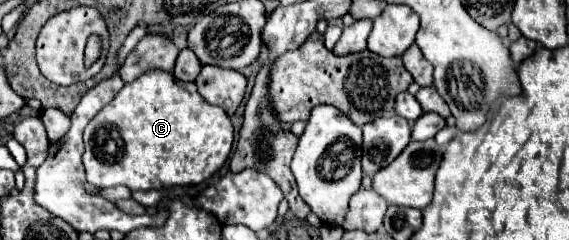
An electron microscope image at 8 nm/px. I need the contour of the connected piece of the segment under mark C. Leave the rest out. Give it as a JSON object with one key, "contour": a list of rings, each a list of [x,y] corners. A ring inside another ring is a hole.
{"contour":[[[149,70],[119,90],[113,102],[87,124],[83,140],[83,164],[89,184],[99,188],[123,184],[129,190],[165,190],[169,186],[201,184],[209,180],[225,164],[231,152],[233,126],[225,110],[211,106],[201,98],[195,82],[181,82],[173,78],[171,72]]]}

